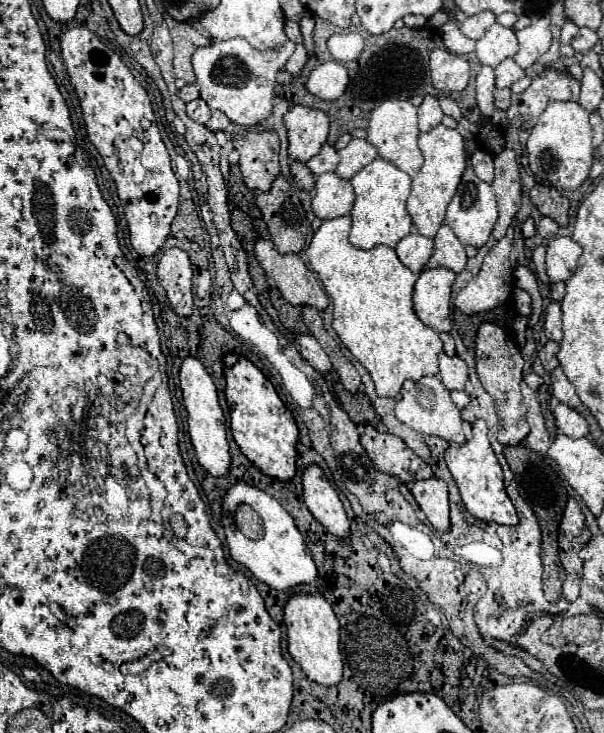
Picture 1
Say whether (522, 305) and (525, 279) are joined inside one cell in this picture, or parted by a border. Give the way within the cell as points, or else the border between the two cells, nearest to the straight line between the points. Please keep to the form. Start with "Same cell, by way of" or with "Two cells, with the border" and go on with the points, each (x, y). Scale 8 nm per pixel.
Two cells, with the border (516, 288), (521, 288), (527, 291), (527, 293), (529, 293), (529, 295), (531, 296), (532, 313), (528, 318)

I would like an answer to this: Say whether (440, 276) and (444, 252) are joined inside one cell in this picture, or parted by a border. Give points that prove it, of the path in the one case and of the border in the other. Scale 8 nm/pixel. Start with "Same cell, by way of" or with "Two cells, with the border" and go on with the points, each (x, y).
Two cells, with the border (424, 269), (434, 269), (435, 267), (447, 267), (447, 269), (451, 269), (451, 271), (454, 271), (456, 274)

